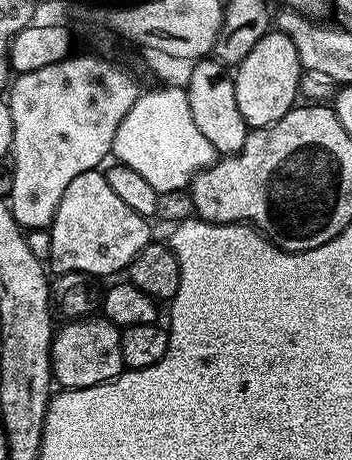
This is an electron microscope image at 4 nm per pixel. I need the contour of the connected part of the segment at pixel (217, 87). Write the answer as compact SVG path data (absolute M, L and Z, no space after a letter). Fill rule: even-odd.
M214 57L201 58L189 69L190 76L184 82L184 90L196 129L204 133L204 138L219 156L236 154L244 145L248 128L244 117L240 117L240 105L236 105L236 89L231 72Z

